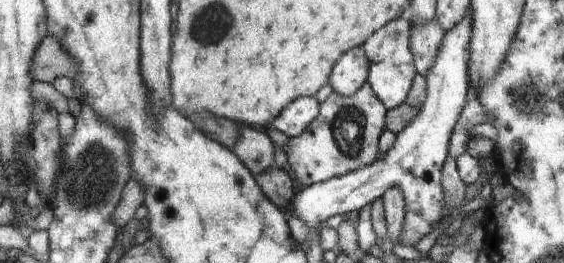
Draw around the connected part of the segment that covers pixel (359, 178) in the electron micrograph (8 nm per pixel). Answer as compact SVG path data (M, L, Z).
M466 16L461 22L458 22L452 30L444 32L442 43L438 47L436 59L428 69L426 75L426 99L420 106L418 117L414 117L414 121L404 127L404 129L395 137L392 148L384 154L382 159L371 163L369 166L341 175L337 178L328 179L325 182L313 184L294 195L292 205L292 216L298 217L300 221L304 221L304 225L308 225L308 229L312 232L320 225L326 222L331 215L348 216L351 211L362 209L368 203L378 201L382 195L389 190L390 187L398 187L404 196L406 209L406 217L404 217L404 229L402 229L402 237L400 244L414 247L422 237L432 232L432 225L436 221L440 221L442 217L448 215L447 201L442 201L442 185L440 185L440 171L444 171L446 158L448 158L448 147L450 147L450 137L454 127L464 109L467 101L466 95L469 90L469 62L472 60L472 37L473 37L473 19L472 16Z

